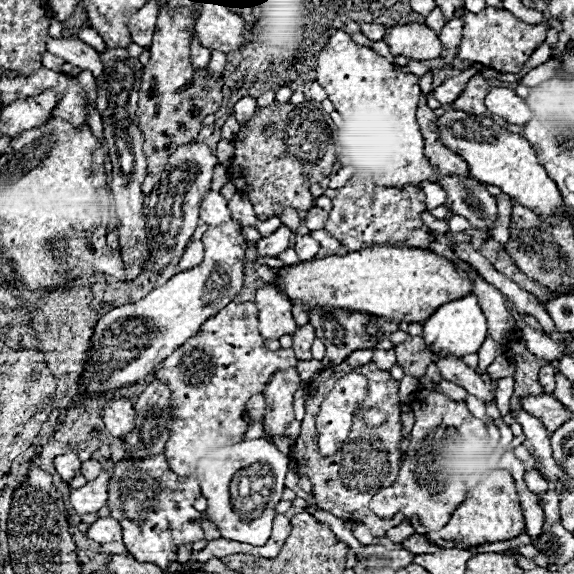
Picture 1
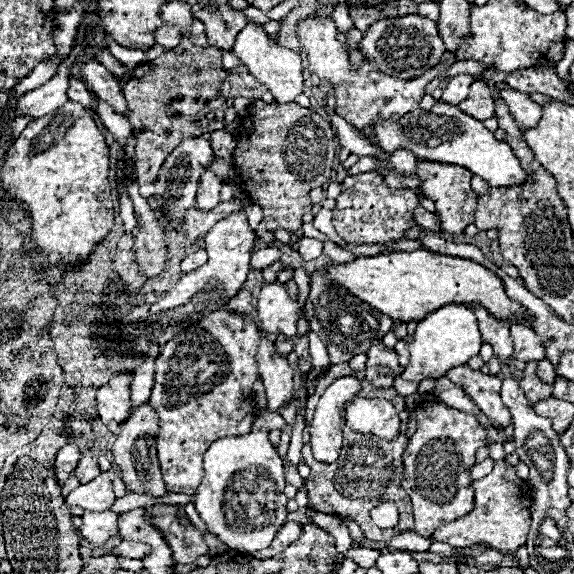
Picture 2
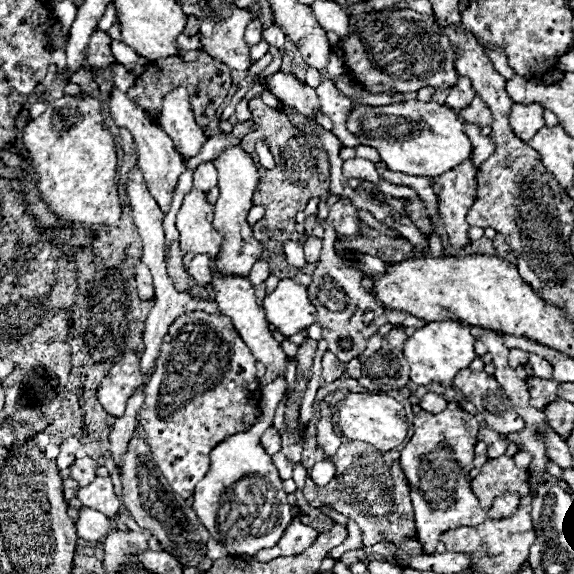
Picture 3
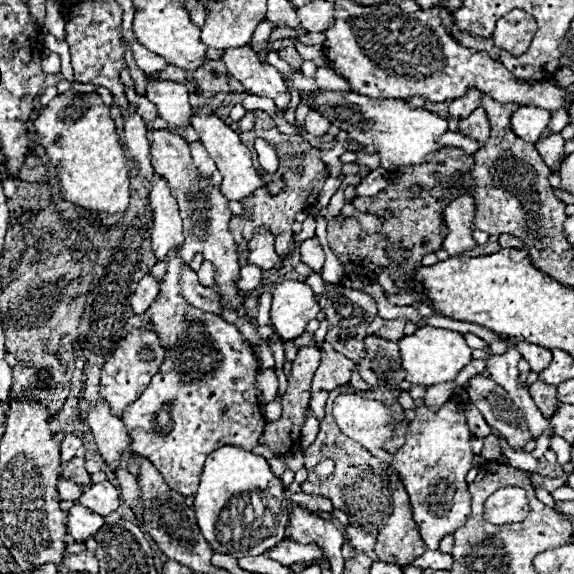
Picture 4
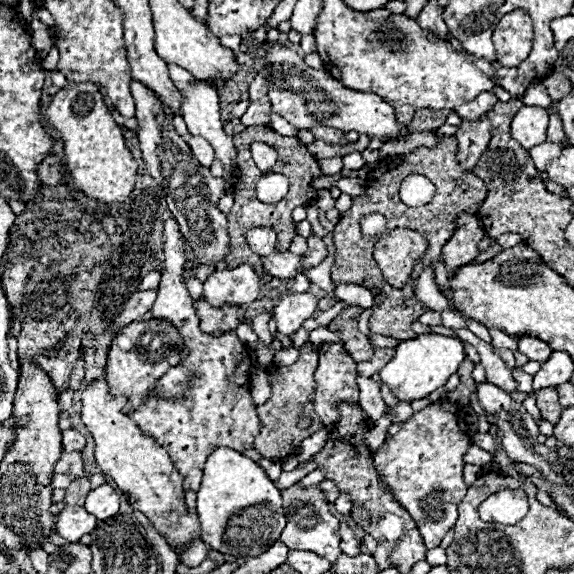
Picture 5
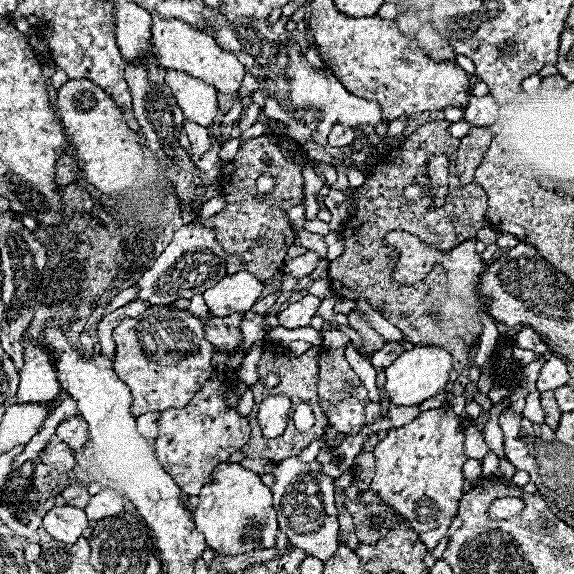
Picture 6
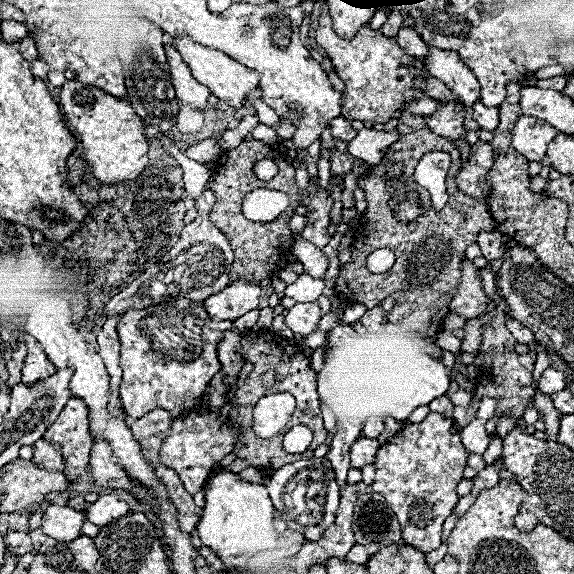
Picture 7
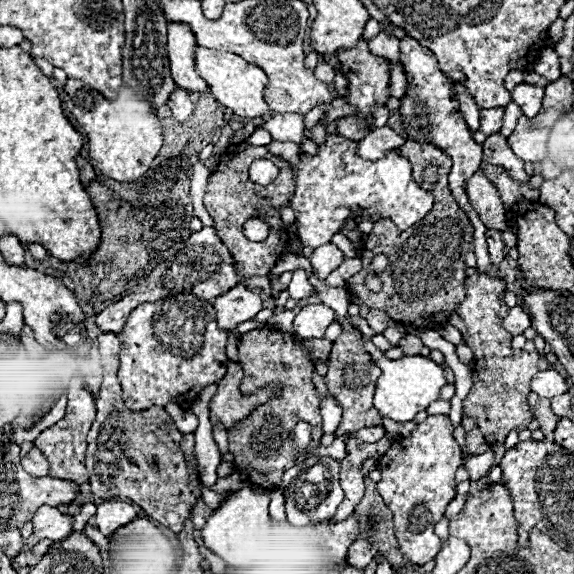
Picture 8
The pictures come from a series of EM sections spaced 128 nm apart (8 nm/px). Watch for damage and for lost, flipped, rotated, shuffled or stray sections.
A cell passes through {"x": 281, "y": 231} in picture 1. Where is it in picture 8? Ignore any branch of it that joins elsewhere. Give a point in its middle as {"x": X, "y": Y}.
{"x": 239, "y": 305}

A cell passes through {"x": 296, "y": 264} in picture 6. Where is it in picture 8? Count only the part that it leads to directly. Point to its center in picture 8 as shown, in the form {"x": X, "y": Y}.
{"x": 326, "y": 259}

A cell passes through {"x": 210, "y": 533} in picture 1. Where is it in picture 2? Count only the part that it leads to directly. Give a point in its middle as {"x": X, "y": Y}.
{"x": 191, "y": 511}

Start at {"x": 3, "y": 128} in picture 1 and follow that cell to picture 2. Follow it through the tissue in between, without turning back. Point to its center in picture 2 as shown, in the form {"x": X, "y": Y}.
{"x": 45, "y": 100}

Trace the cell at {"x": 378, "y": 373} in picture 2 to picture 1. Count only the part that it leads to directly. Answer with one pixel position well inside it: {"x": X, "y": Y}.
{"x": 385, "y": 358}

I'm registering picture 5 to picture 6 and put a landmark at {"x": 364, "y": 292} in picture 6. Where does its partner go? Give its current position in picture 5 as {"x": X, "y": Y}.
{"x": 364, "y": 292}

